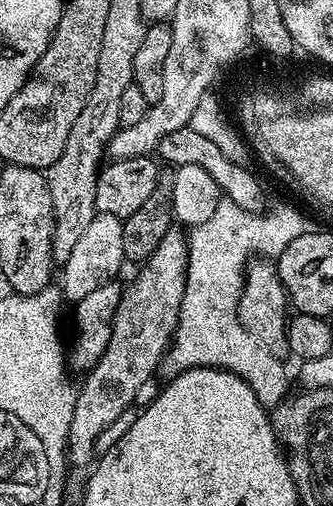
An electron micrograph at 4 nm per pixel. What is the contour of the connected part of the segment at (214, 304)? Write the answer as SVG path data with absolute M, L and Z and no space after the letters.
M220 203L216 209L219 215L212 213L201 224L190 228L187 280L179 323L171 346L159 363L158 374L170 381L194 367L219 367L244 379L249 389L253 389L256 401L264 408L272 409L288 398L287 371L283 368L284 360L269 353L269 349L265 349L265 345L261 345L241 325L239 298L243 292L244 274L239 267L246 271L253 257L271 257L271 239L267 239L267 235L287 239L287 231L283 231L283 227L287 227L287 215L275 215L271 223L263 223L263 213L250 211L248 215L235 215L235 211L227 211L227 215L223 215Z

